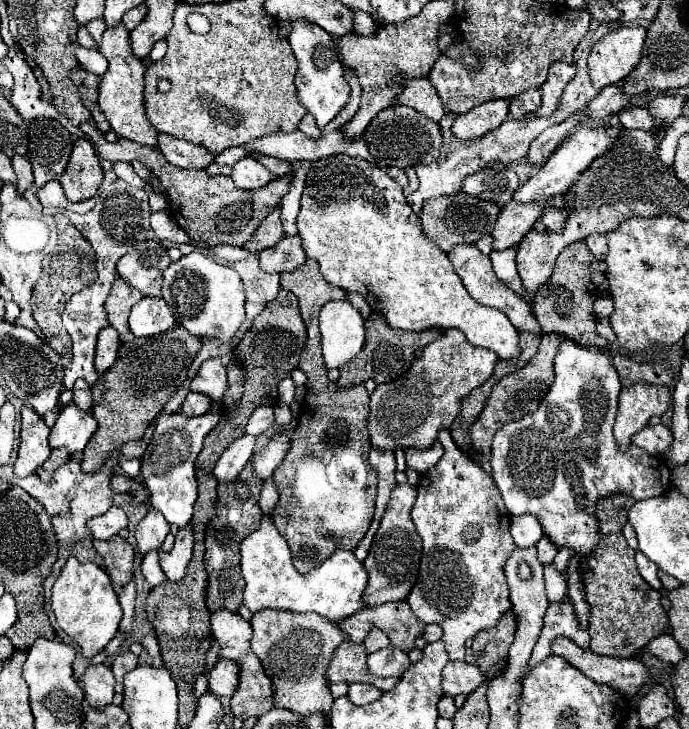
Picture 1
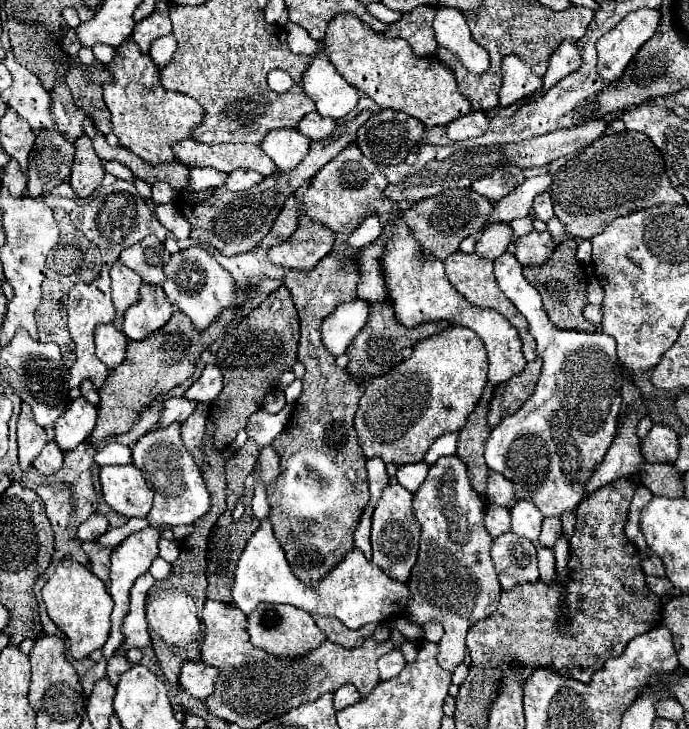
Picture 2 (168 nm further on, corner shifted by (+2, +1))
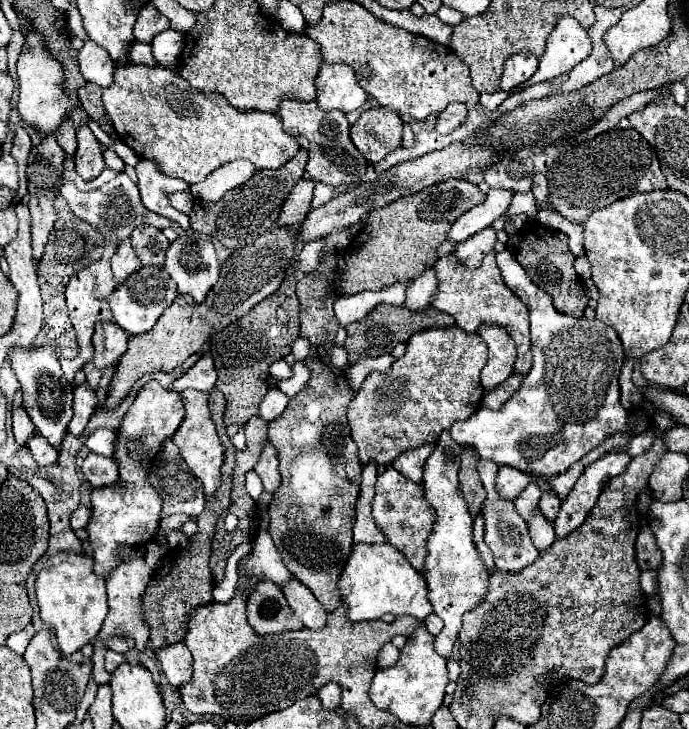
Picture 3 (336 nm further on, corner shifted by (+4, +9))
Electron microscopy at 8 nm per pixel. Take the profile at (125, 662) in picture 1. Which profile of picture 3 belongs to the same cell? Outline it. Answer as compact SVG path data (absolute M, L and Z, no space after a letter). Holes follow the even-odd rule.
M107 651L105 653L105 669L109 673L113 673L119 667L119 663L125 663L125 657L121 653L117 653L117 651Z

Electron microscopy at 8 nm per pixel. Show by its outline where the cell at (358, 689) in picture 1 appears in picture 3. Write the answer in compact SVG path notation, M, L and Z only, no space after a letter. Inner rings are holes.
M327 683L327 685L323 685L321 689L317 689L315 695L319 697L323 709L327 709L327 711L337 709L339 703L341 703L341 687L339 687L337 683Z

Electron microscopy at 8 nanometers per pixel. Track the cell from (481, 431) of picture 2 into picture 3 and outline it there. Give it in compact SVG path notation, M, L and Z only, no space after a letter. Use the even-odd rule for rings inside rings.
M463 447L461 469L459 469L459 489L461 489L461 495L467 503L473 519L479 515L481 505L485 501L485 489L483 489L483 483L479 479L479 473L475 471L477 459L479 459L479 455L475 453L473 447Z

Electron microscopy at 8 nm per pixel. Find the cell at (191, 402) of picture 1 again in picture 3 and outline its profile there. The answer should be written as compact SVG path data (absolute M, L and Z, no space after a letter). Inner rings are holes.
M157 381L145 383L125 413L121 427L117 429L115 453L113 459L119 463L119 481L113 487L99 487L91 491L91 521L87 525L89 541L95 551L95 567L93 571L101 577L107 577L119 563L121 547L145 547L155 541L155 533L159 531L159 513L161 513L161 497L149 483L147 475L151 471L155 455L163 449L165 439L173 437L177 427L185 417L181 395L173 389L163 389Z

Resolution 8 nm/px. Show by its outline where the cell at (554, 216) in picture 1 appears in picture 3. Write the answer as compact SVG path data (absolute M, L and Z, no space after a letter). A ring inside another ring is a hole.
M535 173L533 175L533 195L537 199L537 203L543 203L545 197L547 197L547 179L543 173Z

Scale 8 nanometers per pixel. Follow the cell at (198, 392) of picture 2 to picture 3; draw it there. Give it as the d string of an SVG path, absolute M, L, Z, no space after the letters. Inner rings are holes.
M205 353L187 373L183 373L179 379L173 381L173 389L179 391L179 393L183 389L211 391L215 387L215 379L217 379L217 371L215 371L213 359L211 359L209 353Z

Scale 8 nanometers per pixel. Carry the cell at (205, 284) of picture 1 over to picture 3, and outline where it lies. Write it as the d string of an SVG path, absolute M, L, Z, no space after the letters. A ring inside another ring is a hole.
M181 235L167 249L163 267L167 269L171 279L177 283L177 289L181 295L191 295L195 299L195 303L201 303L205 299L205 295L211 291L211 287L217 283L221 263L215 257L215 249L213 249L211 241Z

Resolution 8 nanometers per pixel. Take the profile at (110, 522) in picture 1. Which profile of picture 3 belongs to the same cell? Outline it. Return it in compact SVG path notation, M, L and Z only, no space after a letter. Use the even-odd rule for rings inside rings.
M79 505L79 507L73 511L73 515L71 515L71 527L73 527L73 529L83 529L83 527L89 523L89 515L91 515L91 509Z

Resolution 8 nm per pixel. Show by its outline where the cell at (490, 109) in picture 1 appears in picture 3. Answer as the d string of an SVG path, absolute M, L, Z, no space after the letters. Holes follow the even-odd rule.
M451 103L439 115L435 123L435 131L441 135L449 135L453 129L457 129L465 121L465 117L467 117L467 107L463 103Z

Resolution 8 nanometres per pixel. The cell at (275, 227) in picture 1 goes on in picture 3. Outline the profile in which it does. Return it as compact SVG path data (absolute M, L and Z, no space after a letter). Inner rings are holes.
M303 177L293 187L293 191L289 193L289 197L287 197L287 201L285 201L283 209L281 209L277 225L297 225L297 223L305 221L307 213L311 211L313 187L315 187L315 181L307 179L307 177Z

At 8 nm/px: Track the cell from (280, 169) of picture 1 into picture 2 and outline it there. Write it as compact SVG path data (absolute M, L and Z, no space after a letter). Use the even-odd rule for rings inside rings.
M193 139L173 145L179 163L187 167L215 167L231 173L235 169L253 169L261 175L273 175L277 169L259 145L207 145Z

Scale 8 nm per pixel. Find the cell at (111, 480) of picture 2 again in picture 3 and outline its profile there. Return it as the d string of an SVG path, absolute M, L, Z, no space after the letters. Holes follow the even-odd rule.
M89 453L85 457L81 473L93 487L109 487L115 485L119 479L117 461L113 457L101 457L97 453Z

